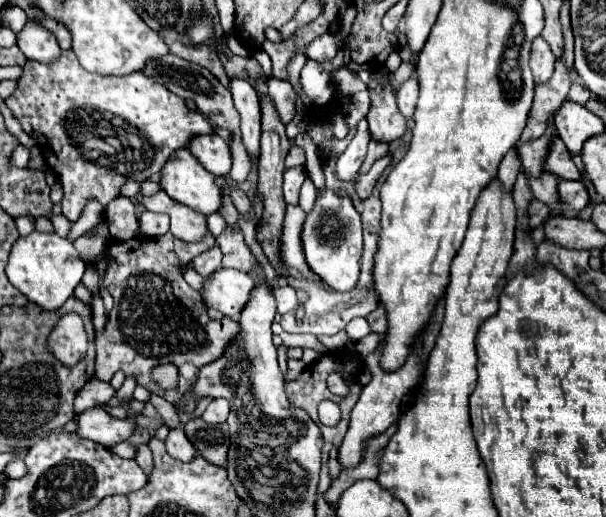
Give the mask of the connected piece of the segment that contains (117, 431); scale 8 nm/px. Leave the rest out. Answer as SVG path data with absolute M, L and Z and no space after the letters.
M89 408L79 414L77 432L81 436L95 440L105 448L113 448L119 442L125 442L133 436L137 424L131 420L117 420L109 416L103 408Z

